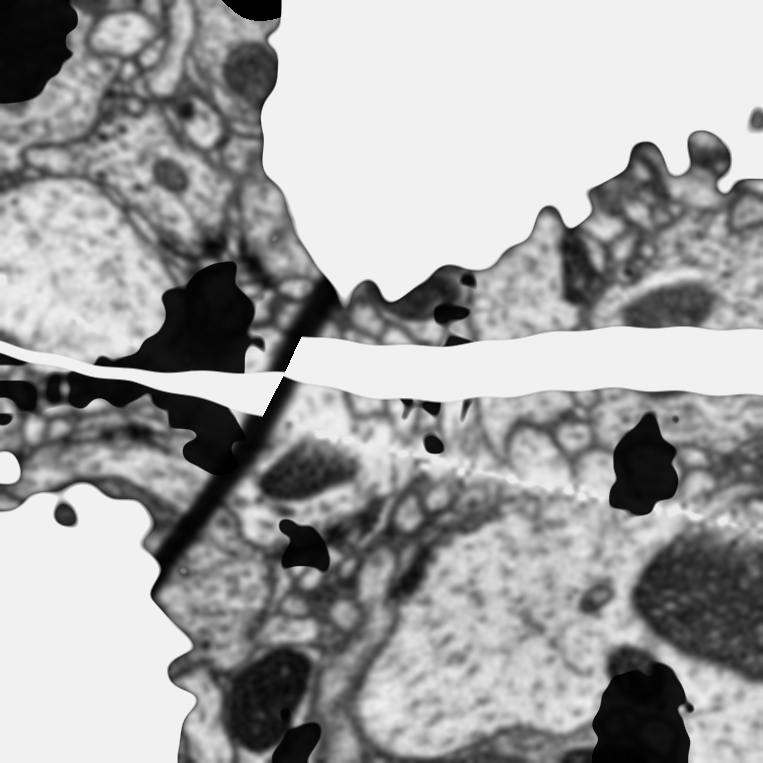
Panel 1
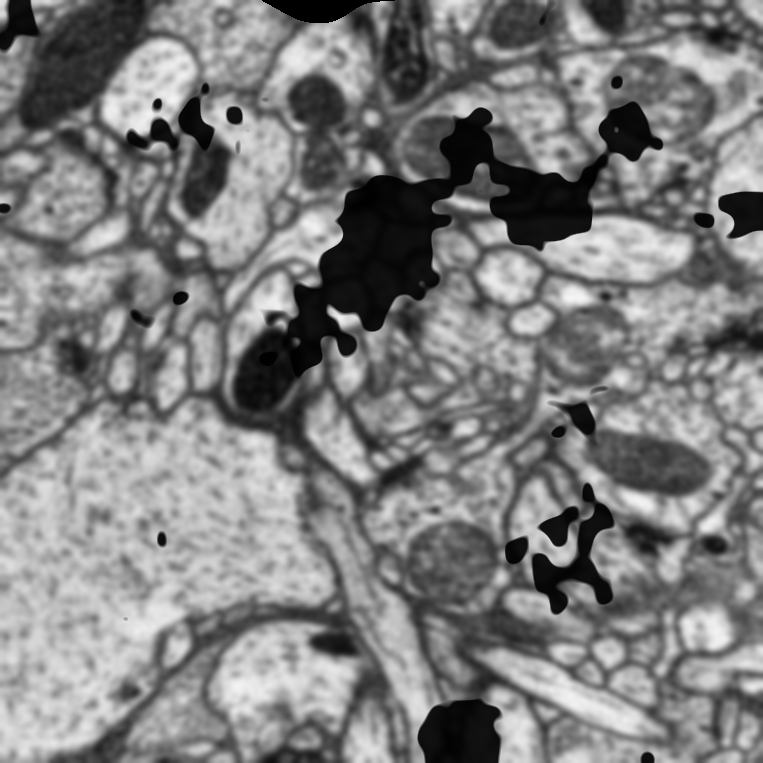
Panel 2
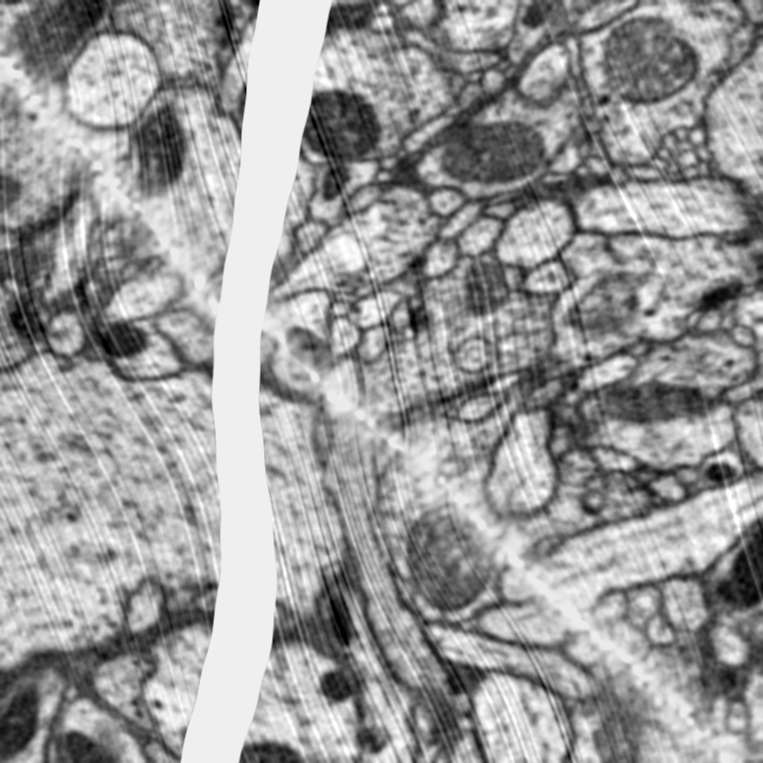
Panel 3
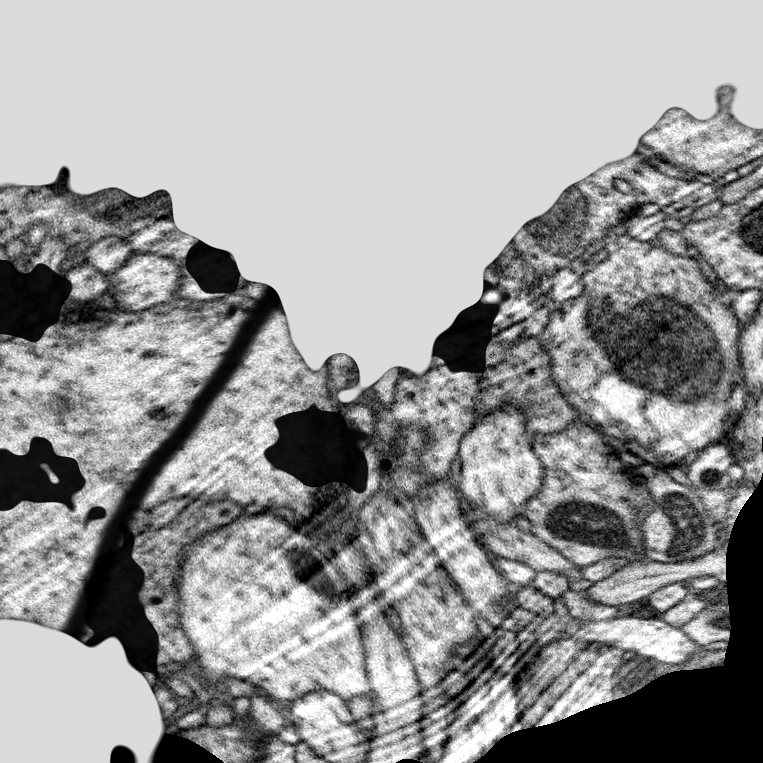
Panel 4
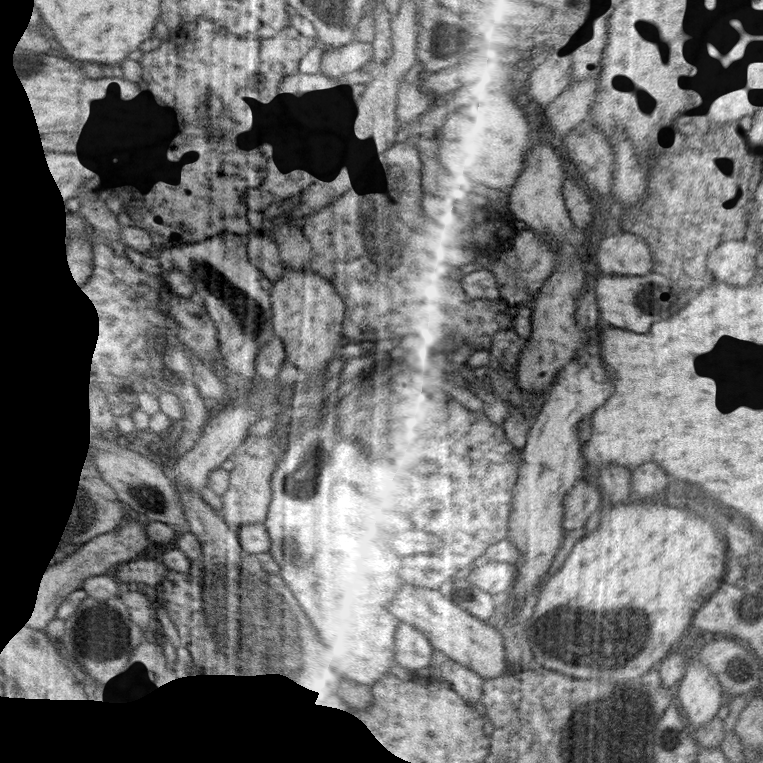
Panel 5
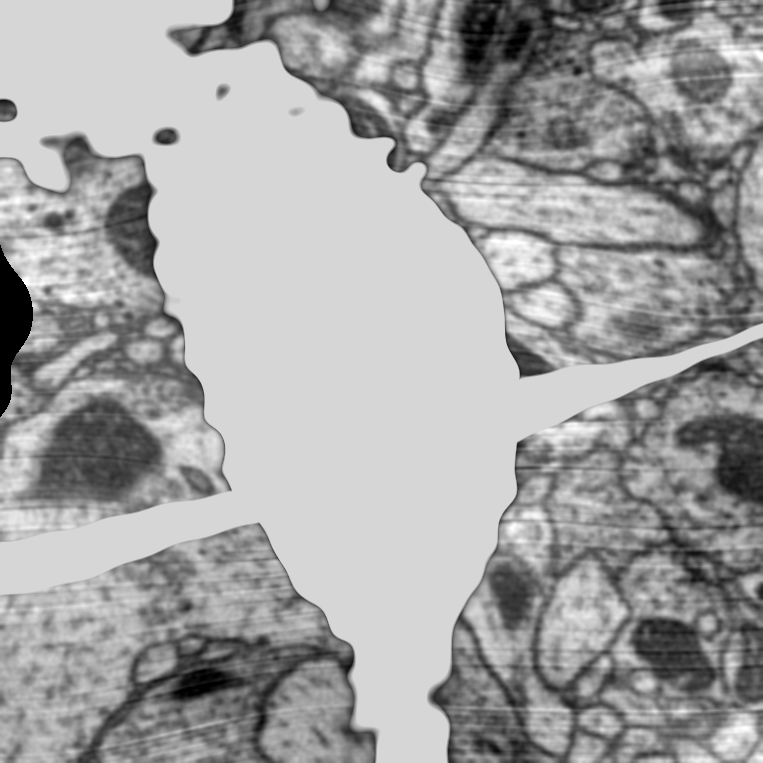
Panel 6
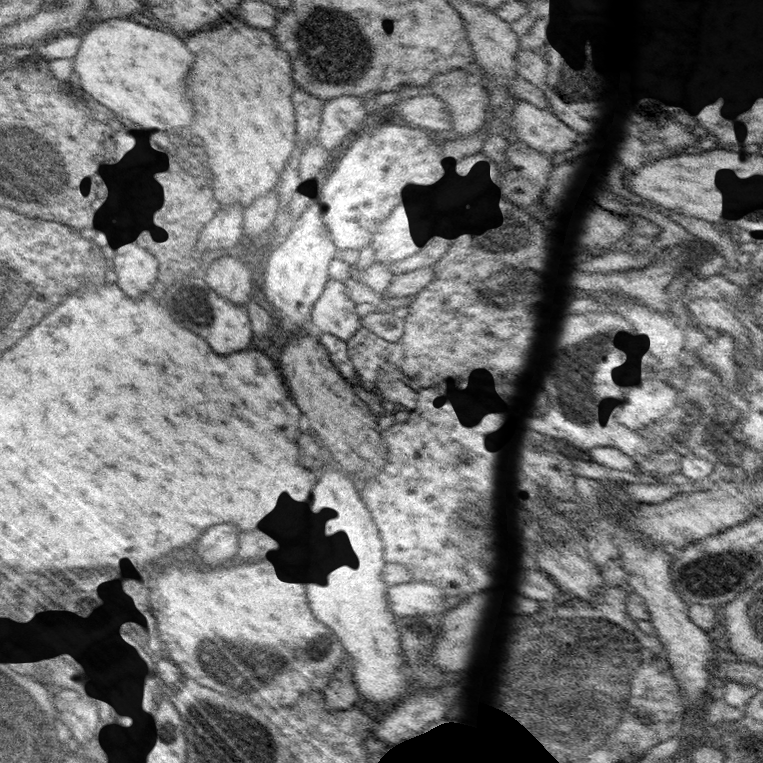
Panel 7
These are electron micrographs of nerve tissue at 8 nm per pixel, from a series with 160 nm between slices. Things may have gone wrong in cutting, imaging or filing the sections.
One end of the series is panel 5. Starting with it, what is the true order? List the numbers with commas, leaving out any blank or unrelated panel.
5, 7, 3, 2, 4, 6, 1

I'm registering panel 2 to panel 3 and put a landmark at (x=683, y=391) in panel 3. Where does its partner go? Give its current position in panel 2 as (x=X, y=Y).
(x=652, y=454)

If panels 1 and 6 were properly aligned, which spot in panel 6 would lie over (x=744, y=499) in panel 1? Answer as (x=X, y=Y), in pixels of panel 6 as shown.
(x=89, y=371)

